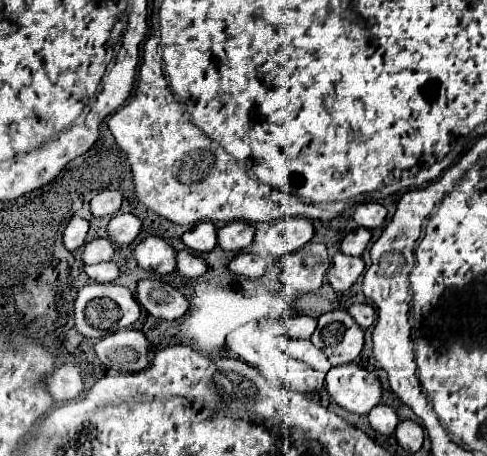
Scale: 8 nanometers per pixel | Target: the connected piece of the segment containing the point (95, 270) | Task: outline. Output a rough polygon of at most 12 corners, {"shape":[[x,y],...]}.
{"shape":[[116,263],[86,265],[96,283],[114,283],[120,277]]}

